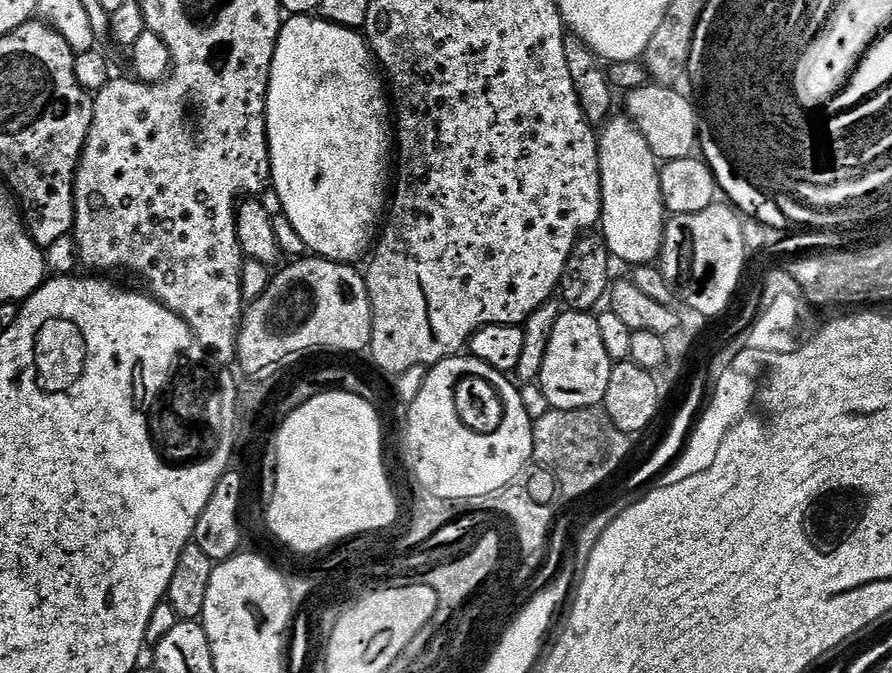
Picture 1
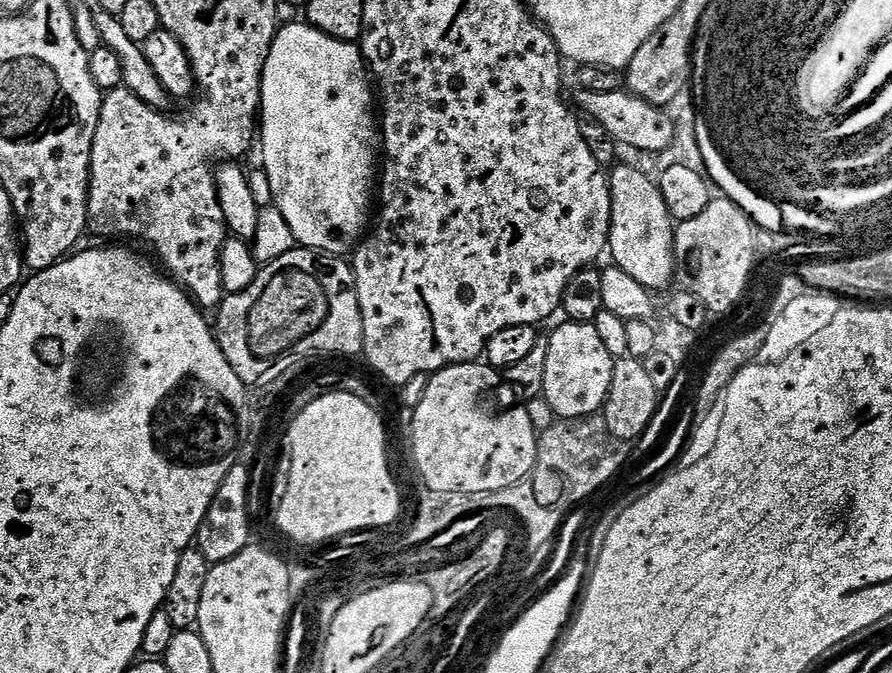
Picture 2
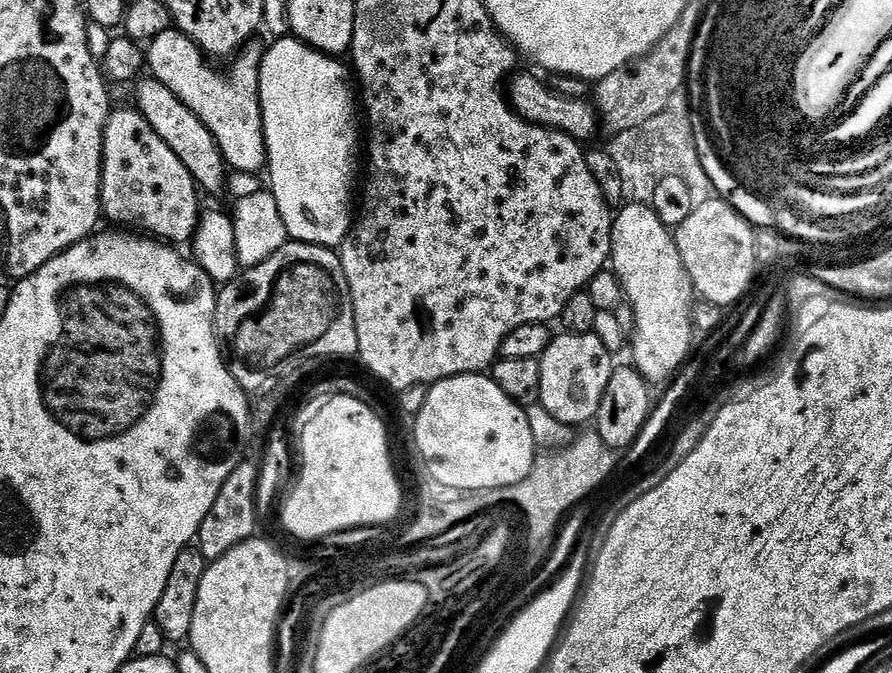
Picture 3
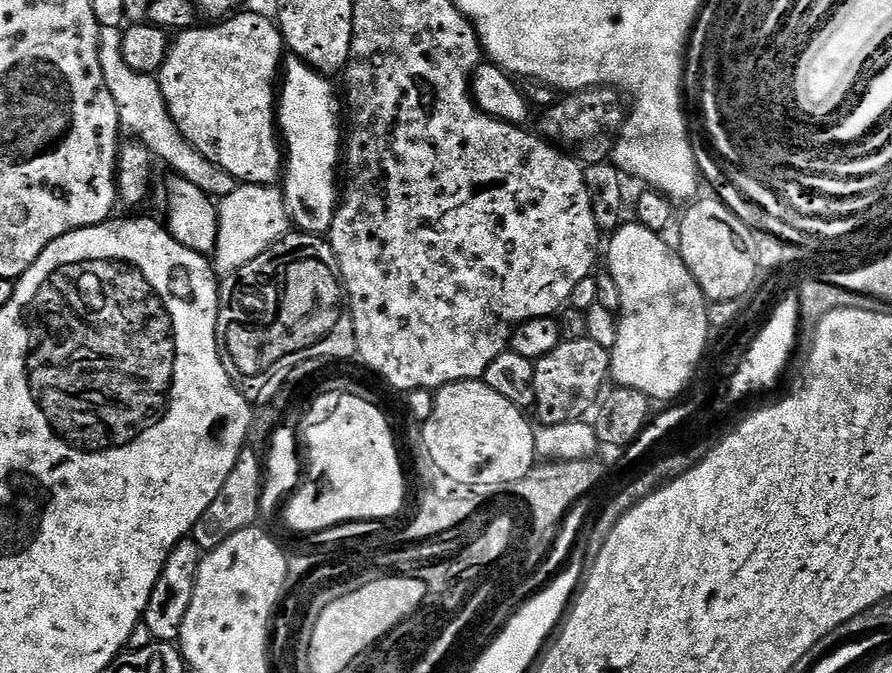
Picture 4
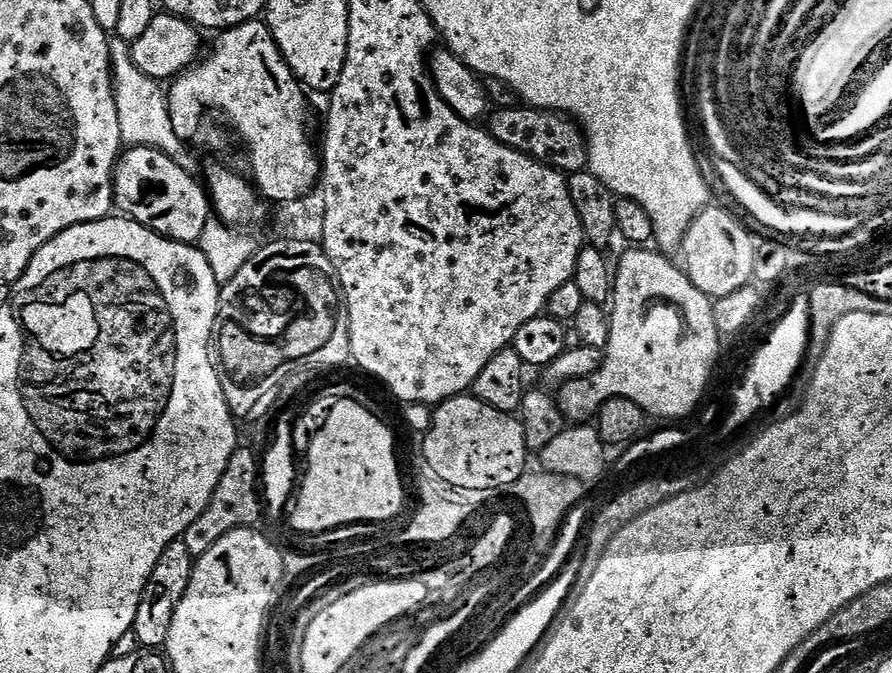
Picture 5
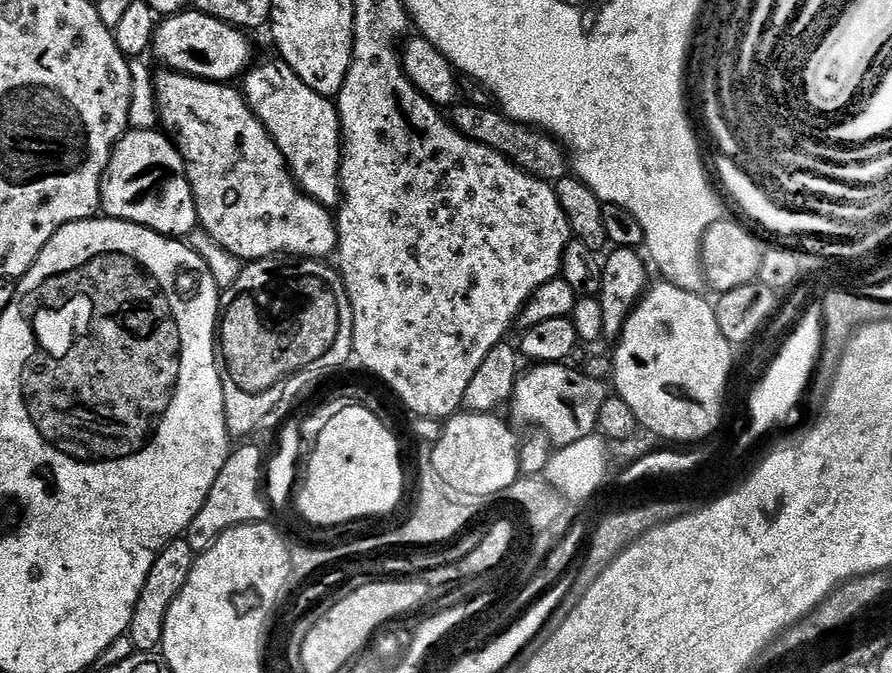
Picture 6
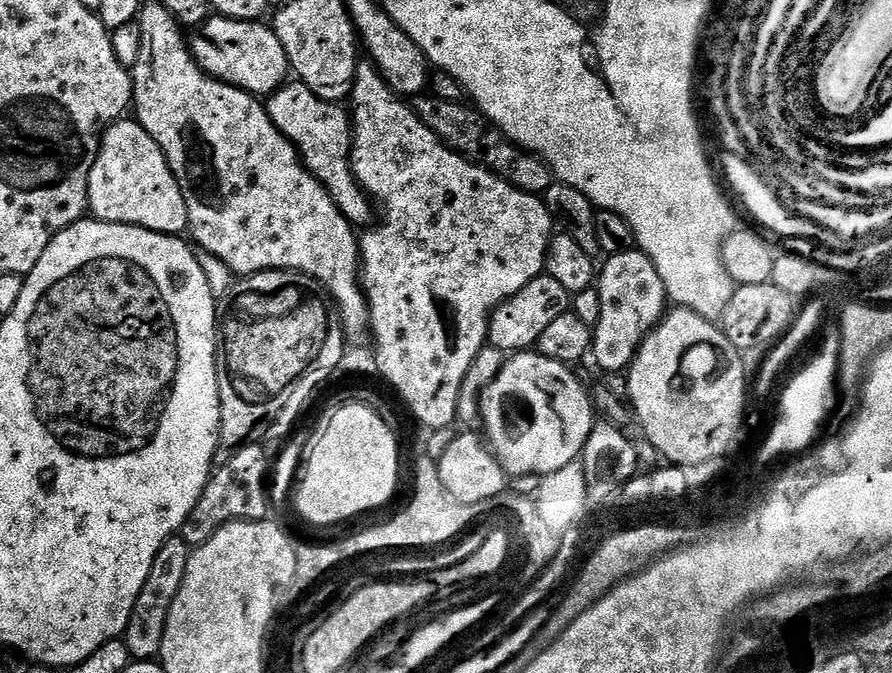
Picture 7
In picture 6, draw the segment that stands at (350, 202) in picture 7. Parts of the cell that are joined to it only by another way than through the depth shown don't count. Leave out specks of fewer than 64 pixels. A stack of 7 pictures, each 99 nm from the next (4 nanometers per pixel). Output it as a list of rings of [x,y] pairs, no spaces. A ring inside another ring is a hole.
[[[279,59],[253,63],[243,73],[242,95],[284,156],[293,180],[311,200],[332,210],[340,202],[340,115],[327,96],[320,96]]]

